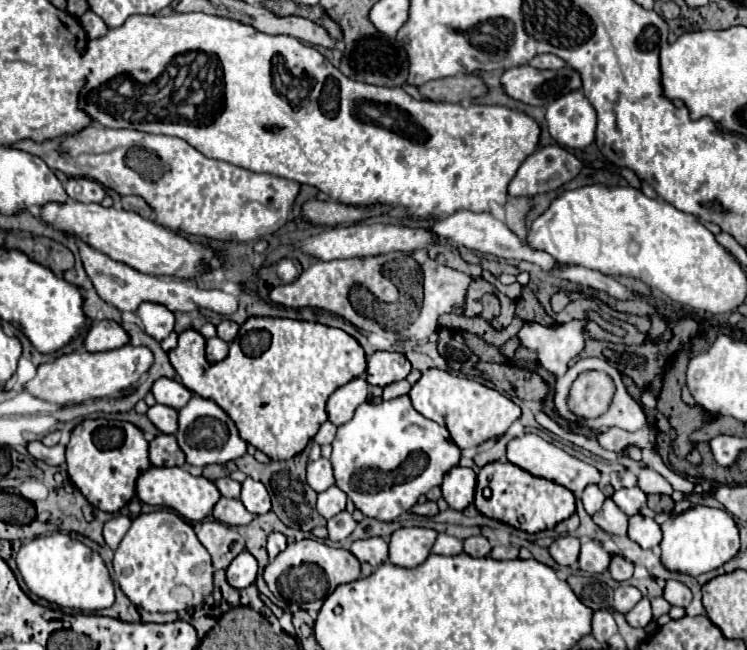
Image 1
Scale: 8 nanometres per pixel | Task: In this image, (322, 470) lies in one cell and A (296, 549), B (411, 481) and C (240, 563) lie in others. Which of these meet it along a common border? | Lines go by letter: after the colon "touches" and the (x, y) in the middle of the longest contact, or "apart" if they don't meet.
A: apart
B: touches (332, 471)
C: apart

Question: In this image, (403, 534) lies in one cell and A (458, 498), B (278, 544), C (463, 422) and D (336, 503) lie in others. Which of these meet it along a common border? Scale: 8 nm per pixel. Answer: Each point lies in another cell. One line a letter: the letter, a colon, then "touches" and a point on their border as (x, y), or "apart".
A: apart
B: apart
C: apart
D: apart

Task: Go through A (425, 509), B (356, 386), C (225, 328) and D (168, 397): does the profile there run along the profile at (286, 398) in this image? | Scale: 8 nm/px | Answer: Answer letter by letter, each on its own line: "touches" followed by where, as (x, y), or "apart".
A: apart
B: touches (334, 391)
C: touches (236, 335)
D: touches (185, 386)

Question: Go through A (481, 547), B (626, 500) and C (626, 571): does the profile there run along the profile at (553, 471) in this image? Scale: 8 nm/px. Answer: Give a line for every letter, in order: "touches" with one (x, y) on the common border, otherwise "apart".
A: apart
B: apart
C: apart

